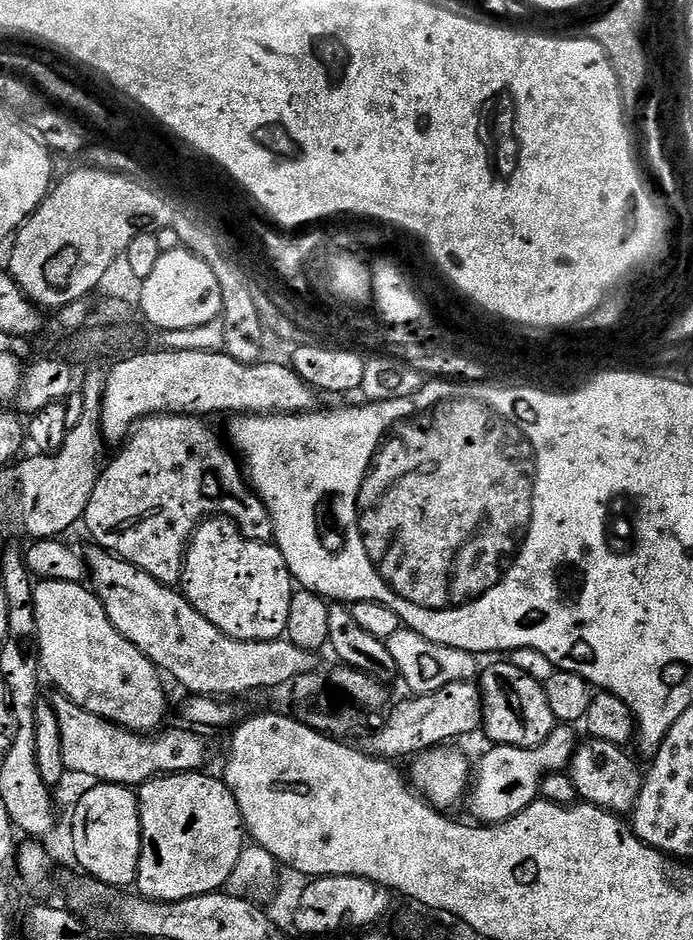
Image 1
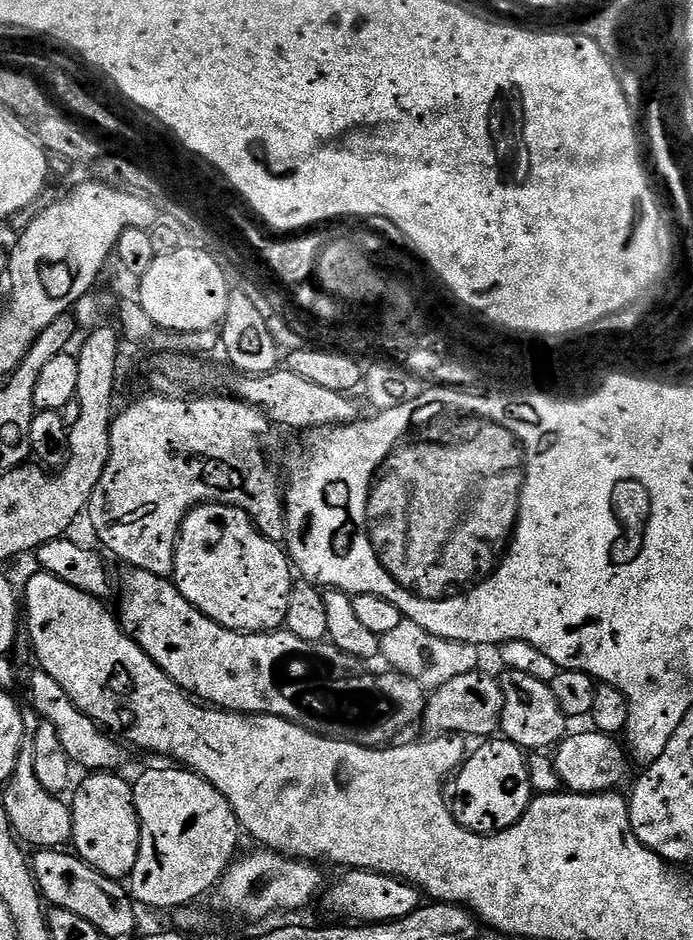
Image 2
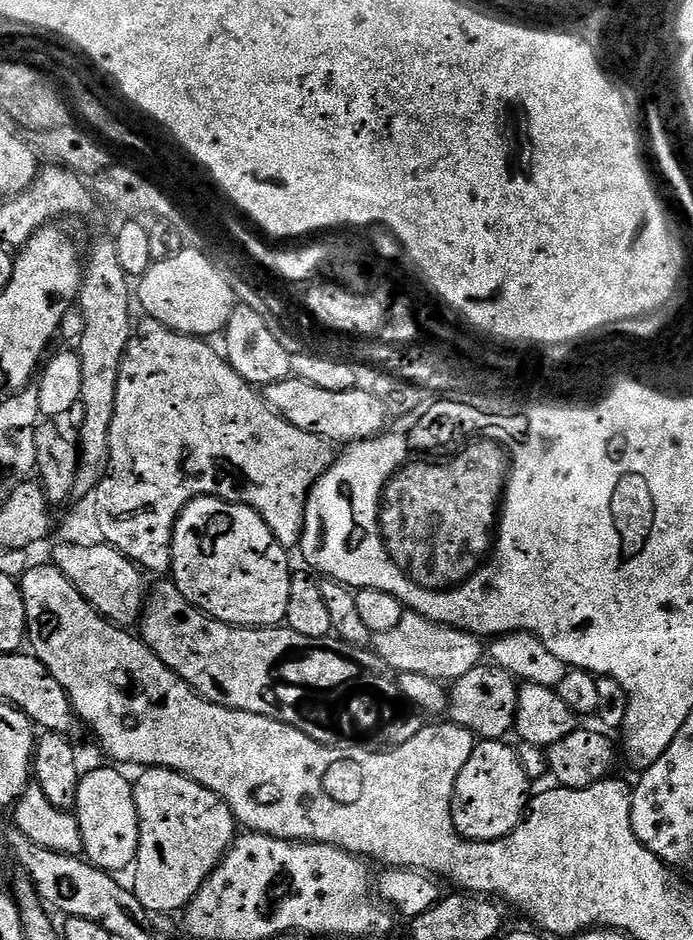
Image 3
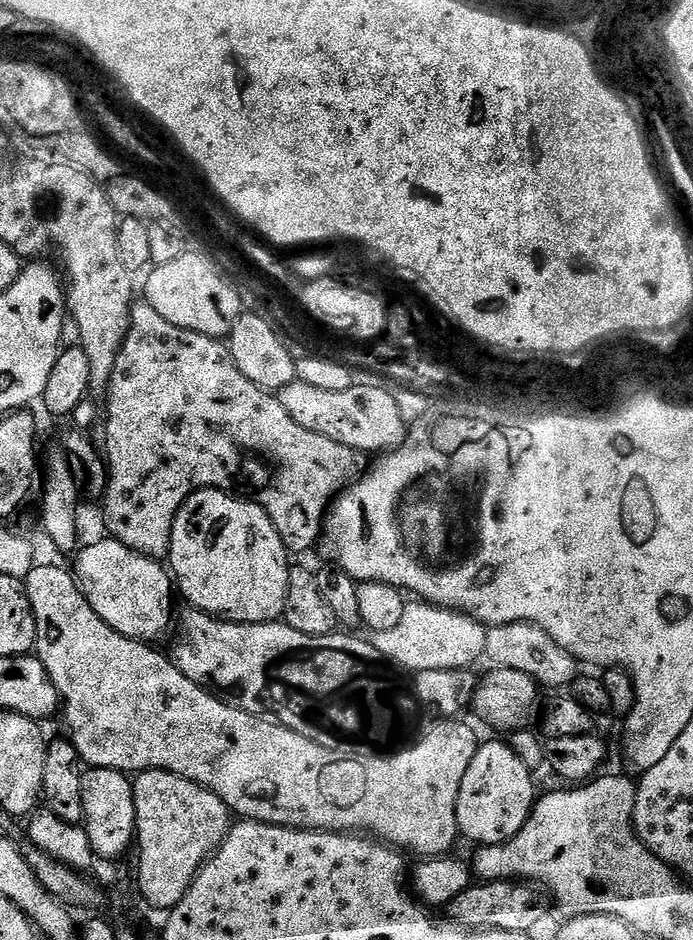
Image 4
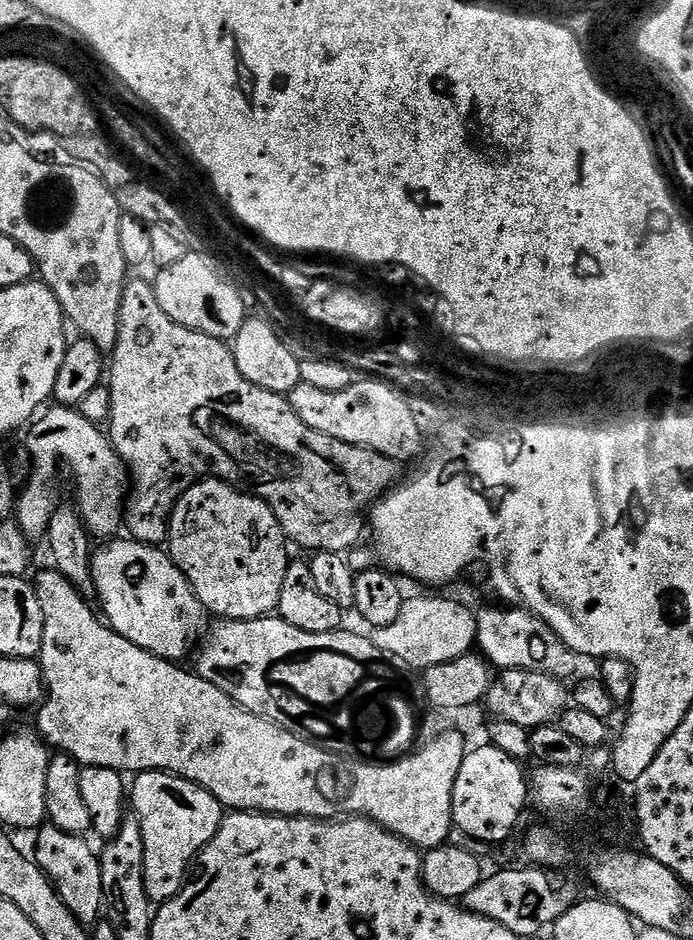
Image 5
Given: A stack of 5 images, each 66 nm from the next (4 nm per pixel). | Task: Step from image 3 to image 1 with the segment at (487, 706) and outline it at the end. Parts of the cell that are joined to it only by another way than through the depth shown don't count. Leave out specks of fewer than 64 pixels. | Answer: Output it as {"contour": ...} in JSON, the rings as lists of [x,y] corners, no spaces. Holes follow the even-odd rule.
{"contour":[[[471,680],[454,682],[452,685],[442,686],[442,690],[434,689],[433,692],[413,696],[416,696],[413,700],[406,700],[397,708],[395,705],[387,713],[386,719],[383,721],[385,724],[365,744],[362,744],[363,751],[367,755],[377,756],[380,760],[400,762],[403,756],[415,758],[421,752],[431,752],[434,748],[451,745],[456,742],[452,740],[458,739],[459,736],[468,736],[471,732],[479,733],[481,731],[484,722],[484,699],[480,693],[479,683]]]}

